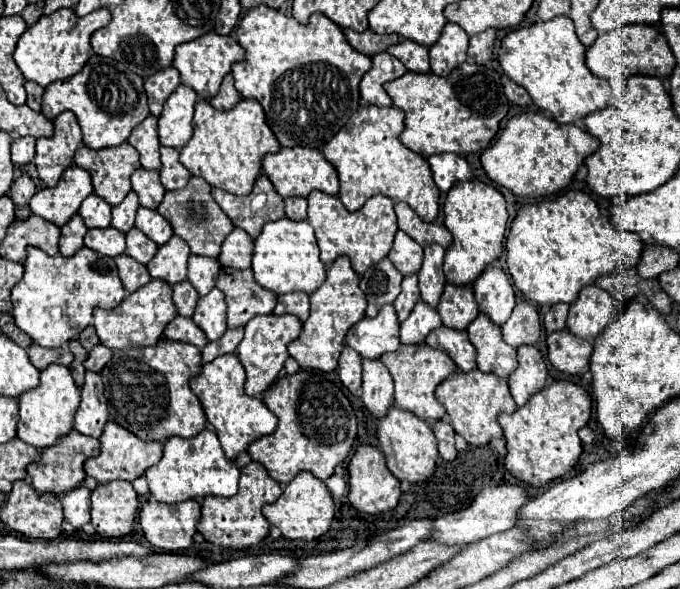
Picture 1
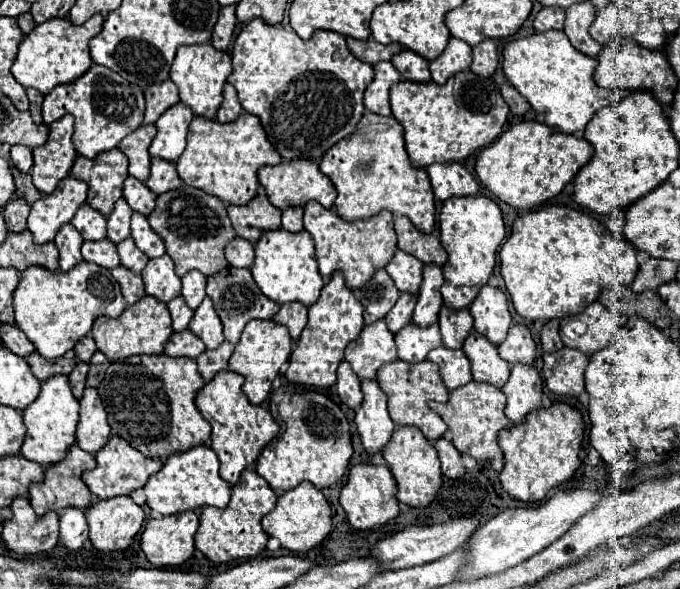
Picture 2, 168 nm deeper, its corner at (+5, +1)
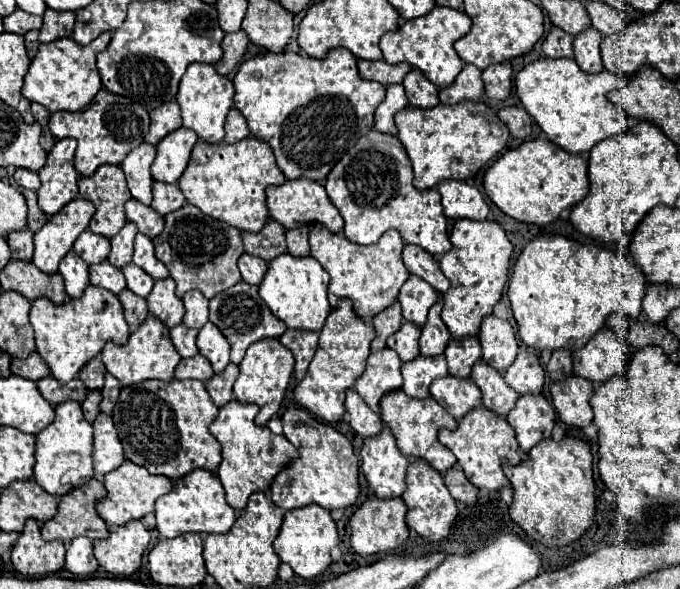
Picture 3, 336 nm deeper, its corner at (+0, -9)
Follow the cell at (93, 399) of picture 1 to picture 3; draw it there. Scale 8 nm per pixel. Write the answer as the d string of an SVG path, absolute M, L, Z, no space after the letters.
M99 413L99 417L93 423L93 429L95 429L95 477L101 479L115 467L121 467L125 457L123 445L109 415Z

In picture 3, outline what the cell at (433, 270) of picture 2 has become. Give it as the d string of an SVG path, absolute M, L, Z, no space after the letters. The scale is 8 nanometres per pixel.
M439 301L437 305L433 305L429 309L429 319L425 323L425 327L421 329L421 337L419 337L419 347L421 347L421 355L423 357L437 357L445 351L451 335L445 327L445 323L441 321L441 307L443 303Z

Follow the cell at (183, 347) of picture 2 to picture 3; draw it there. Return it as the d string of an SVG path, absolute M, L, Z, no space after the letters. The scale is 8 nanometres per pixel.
M195 355L195 359L183 359L179 363L179 367L175 369L175 379L199 379L199 381L207 381L213 375L215 373L211 369L211 363L207 363L207 359L203 359L203 355Z

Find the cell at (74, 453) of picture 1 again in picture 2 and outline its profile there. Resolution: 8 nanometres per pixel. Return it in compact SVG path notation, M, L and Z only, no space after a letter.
M76 443L70 445L70 449L66 451L66 457L62 461L58 461L58 463L52 463L50 467L46 467L44 479L40 483L30 485L28 495L30 495L32 509L38 515L44 515L48 509L52 509L56 513L62 513L62 509L66 509L66 507L80 507L80 509L88 507L92 503L92 493L86 487L86 483L80 479L80 475L86 469L94 469L94 465L96 465L96 459L94 459L92 453L86 453Z

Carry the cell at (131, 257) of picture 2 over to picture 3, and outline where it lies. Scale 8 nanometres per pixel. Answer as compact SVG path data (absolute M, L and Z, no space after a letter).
M129 263L129 267L123 269L125 281L127 281L127 289L133 291L137 297L147 297L151 293L153 287L153 279L149 275L145 275L145 271L139 271L139 267L135 267L135 263Z

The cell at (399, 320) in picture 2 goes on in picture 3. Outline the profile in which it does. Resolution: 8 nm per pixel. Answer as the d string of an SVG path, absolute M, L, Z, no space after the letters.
M405 321L405 325L387 339L387 347L393 349L403 363L413 361L415 357L419 357L419 345L417 345L419 335L421 335L421 329Z

